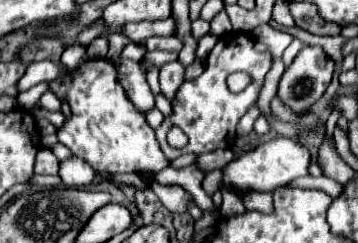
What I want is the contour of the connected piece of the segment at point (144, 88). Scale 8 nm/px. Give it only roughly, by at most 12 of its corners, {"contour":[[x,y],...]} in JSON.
{"contour":[[118,58],[118,80],[142,114],[154,96],[138,62]]}

